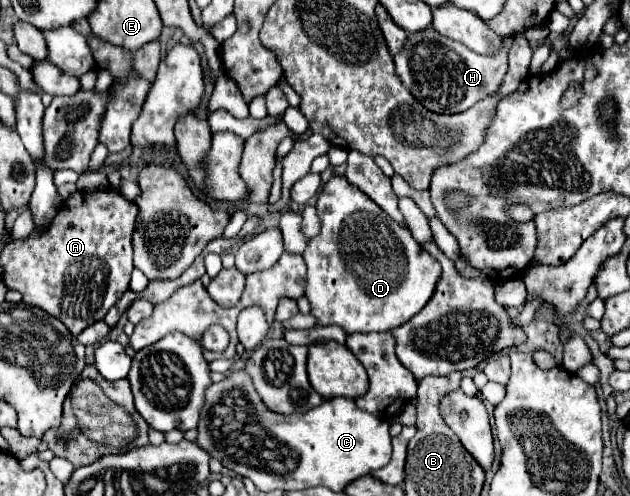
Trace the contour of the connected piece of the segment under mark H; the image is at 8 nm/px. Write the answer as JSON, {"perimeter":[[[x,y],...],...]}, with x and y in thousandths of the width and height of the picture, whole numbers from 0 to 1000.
{"perimeter":[[[689,56],[651,69],[638,105],[625,113],[629,145],[654,194],[679,222],[695,230],[724,230],[752,214],[759,202],[790,181],[806,141],[806,97],[813,77],[800,77],[797,105],[787,113],[762,113],[737,89],[698,73]]]}

